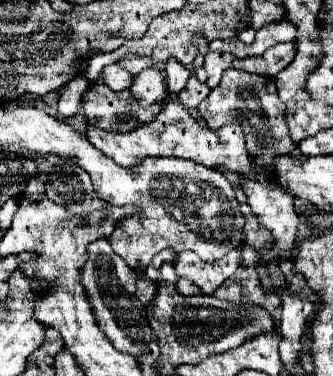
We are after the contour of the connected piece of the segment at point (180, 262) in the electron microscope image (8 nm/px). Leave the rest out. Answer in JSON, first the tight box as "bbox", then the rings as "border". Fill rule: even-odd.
{"bbox":[176,252,236,294],"border":[[[182,252],[176,260],[176,274],[190,278],[204,294],[212,294],[228,276],[236,272],[236,256],[226,256],[226,264],[202,262],[194,252]]]}

